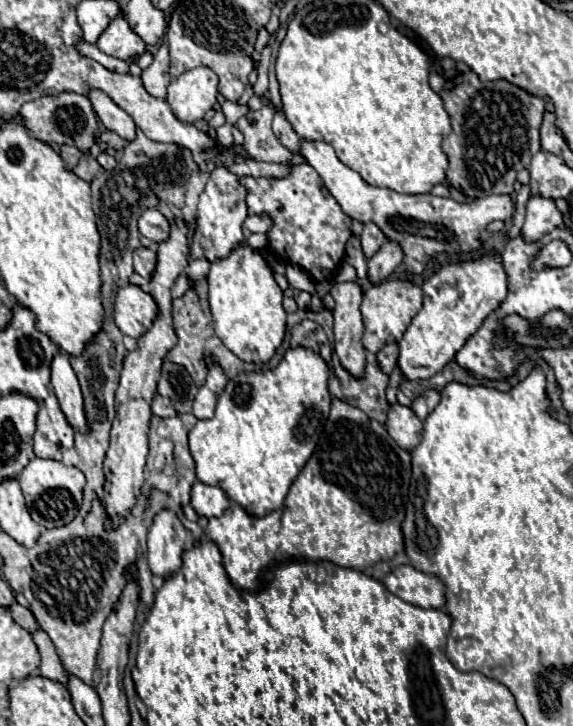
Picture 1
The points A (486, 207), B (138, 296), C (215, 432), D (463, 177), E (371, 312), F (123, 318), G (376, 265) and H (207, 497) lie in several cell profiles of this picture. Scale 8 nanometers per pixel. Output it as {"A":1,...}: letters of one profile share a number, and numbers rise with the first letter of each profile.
{"A":1,"B":2,"C":3,"D":4,"E":5,"F":2,"G":6,"H":7}

